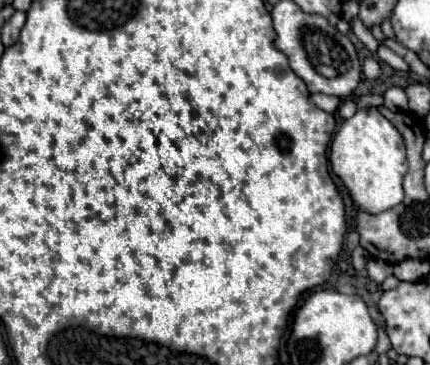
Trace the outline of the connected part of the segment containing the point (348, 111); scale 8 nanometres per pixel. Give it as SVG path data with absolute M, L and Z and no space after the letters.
M352 98L342 100L342 104L340 104L340 108L338 108L338 116L340 116L342 120L348 120L348 118L354 116L354 112L356 112L356 102L354 102Z

